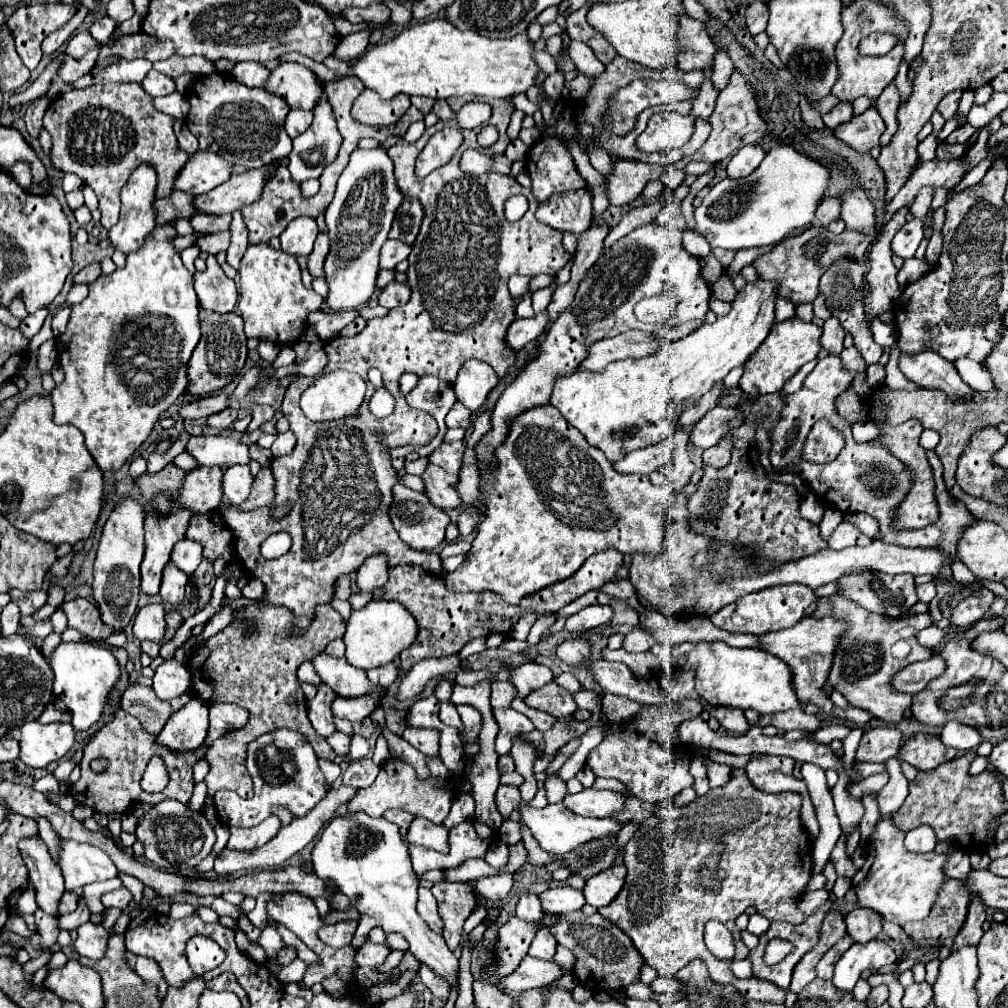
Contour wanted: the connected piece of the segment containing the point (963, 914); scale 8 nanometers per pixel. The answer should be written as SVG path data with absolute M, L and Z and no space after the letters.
M963 880L947 882L941 888L935 906L931 908L931 914L925 920L905 924L905 934L909 934L911 940L955 938L967 918L969 896L971 894L965 888Z

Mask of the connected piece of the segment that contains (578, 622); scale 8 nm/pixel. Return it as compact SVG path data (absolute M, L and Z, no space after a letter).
M593 604L593 606L587 606L587 608L579 610L577 614L569 616L569 622L565 624L565 628L571 632L585 632L585 630L591 630L597 626L607 626L611 622L613 614L615 614L615 610L611 606Z

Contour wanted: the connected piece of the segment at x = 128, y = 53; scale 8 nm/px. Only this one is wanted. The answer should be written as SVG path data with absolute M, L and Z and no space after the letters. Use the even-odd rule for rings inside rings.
M135 32L135 34L123 36L115 46L102 47L99 51L99 60L121 56L123 60L147 58L151 62L157 62L173 56L173 52L175 50L169 40L159 40L159 38L147 36L145 32Z

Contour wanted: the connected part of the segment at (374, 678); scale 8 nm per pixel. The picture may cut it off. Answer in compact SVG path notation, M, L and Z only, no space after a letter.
M391 662L387 666L379 666L379 668L373 668L373 670L367 670L367 678L375 684L375 686L391 686L393 680L397 678L397 666Z

